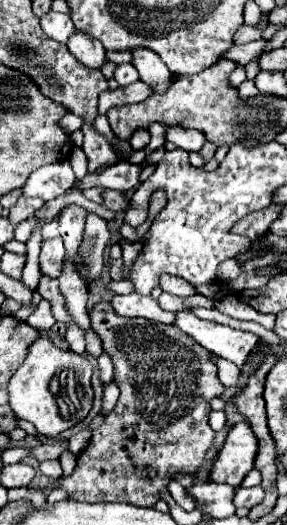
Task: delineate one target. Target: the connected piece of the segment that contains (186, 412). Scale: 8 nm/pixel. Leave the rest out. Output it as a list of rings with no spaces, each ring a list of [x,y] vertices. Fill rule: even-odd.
[[[107,302],[95,306],[91,312],[91,326],[103,340],[103,350],[113,358],[115,382],[121,388],[121,396],[113,412],[93,430],[89,446],[77,458],[75,472],[69,478],[61,478],[59,484],[69,492],[69,498],[81,502],[127,502],[133,506],[153,506],[159,500],[159,492],[171,482],[173,472],[191,474],[203,464],[205,452],[215,438],[207,416],[209,400],[223,392],[223,384],[217,378],[217,366],[211,362],[211,352],[177,326],[165,326],[145,318],[117,316]]]

